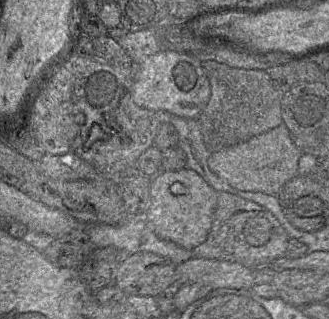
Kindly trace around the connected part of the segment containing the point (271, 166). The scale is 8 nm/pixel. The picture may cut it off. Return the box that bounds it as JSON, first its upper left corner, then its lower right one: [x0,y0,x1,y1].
[210,123,303,195]

